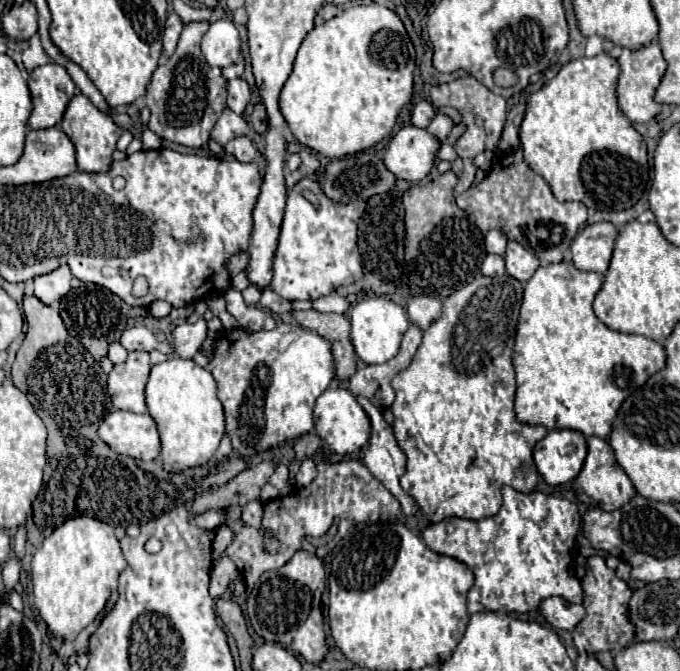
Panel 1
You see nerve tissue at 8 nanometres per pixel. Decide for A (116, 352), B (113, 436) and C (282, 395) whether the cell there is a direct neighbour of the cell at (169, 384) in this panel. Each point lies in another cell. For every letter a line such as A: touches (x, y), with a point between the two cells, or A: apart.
A: apart
B: touches (158, 430)
C: touches (218, 397)

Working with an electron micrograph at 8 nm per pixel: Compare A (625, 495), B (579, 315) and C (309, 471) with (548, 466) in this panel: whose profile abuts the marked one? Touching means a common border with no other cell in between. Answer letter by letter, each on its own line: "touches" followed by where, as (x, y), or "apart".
A: touches (583, 460)
B: touches (570, 429)
C: apart

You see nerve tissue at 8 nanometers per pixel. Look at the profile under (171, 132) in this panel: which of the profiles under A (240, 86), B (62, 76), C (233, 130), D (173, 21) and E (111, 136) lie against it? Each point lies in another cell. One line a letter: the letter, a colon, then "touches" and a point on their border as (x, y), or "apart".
A: touches (226, 94)
B: apart
C: touches (215, 121)
D: touches (176, 45)
E: apart

